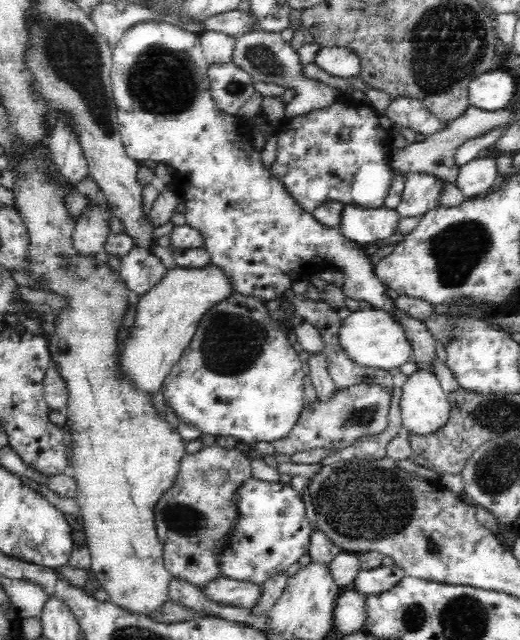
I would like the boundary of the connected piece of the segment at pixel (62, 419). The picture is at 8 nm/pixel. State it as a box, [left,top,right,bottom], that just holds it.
[44,364,69,427]

